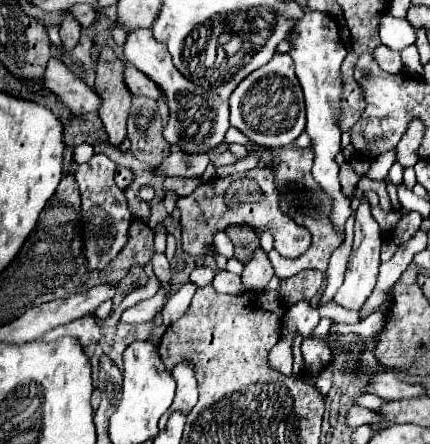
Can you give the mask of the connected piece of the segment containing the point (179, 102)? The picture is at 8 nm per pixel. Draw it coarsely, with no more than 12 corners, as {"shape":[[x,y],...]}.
{"shape":[[150,28],[126,32],[124,56],[166,92],[164,136],[192,154],[230,128],[228,104],[190,84]]}

